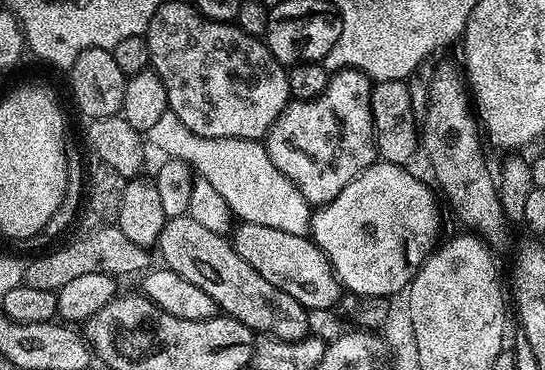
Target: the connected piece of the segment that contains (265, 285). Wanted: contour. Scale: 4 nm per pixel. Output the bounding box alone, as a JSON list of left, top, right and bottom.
[156,214,311,341]

